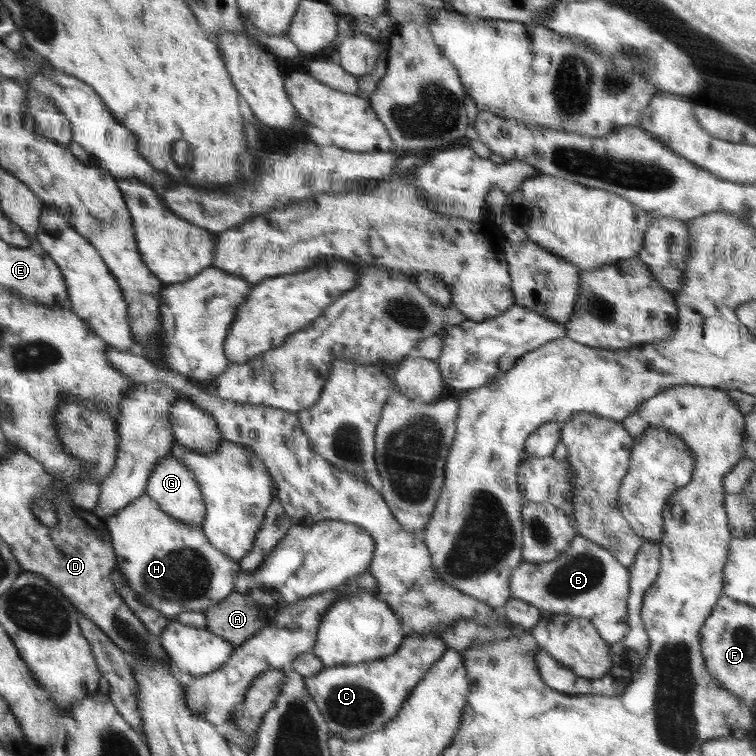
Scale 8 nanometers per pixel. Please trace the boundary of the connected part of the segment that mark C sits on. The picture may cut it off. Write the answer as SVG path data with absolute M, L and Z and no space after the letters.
M409 633L399 650L390 656L362 664L325 667L316 676L304 677L304 683L332 736L354 741L382 730L392 718L396 718L401 703L410 697L416 684L447 649L439 636Z

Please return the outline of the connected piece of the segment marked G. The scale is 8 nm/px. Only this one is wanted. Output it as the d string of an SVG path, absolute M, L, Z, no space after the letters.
M170 453L163 460L160 460L151 470L145 494L156 501L160 505L160 509L178 519L178 521L201 527L206 514L205 502L194 473L186 467L184 461L175 458Z

